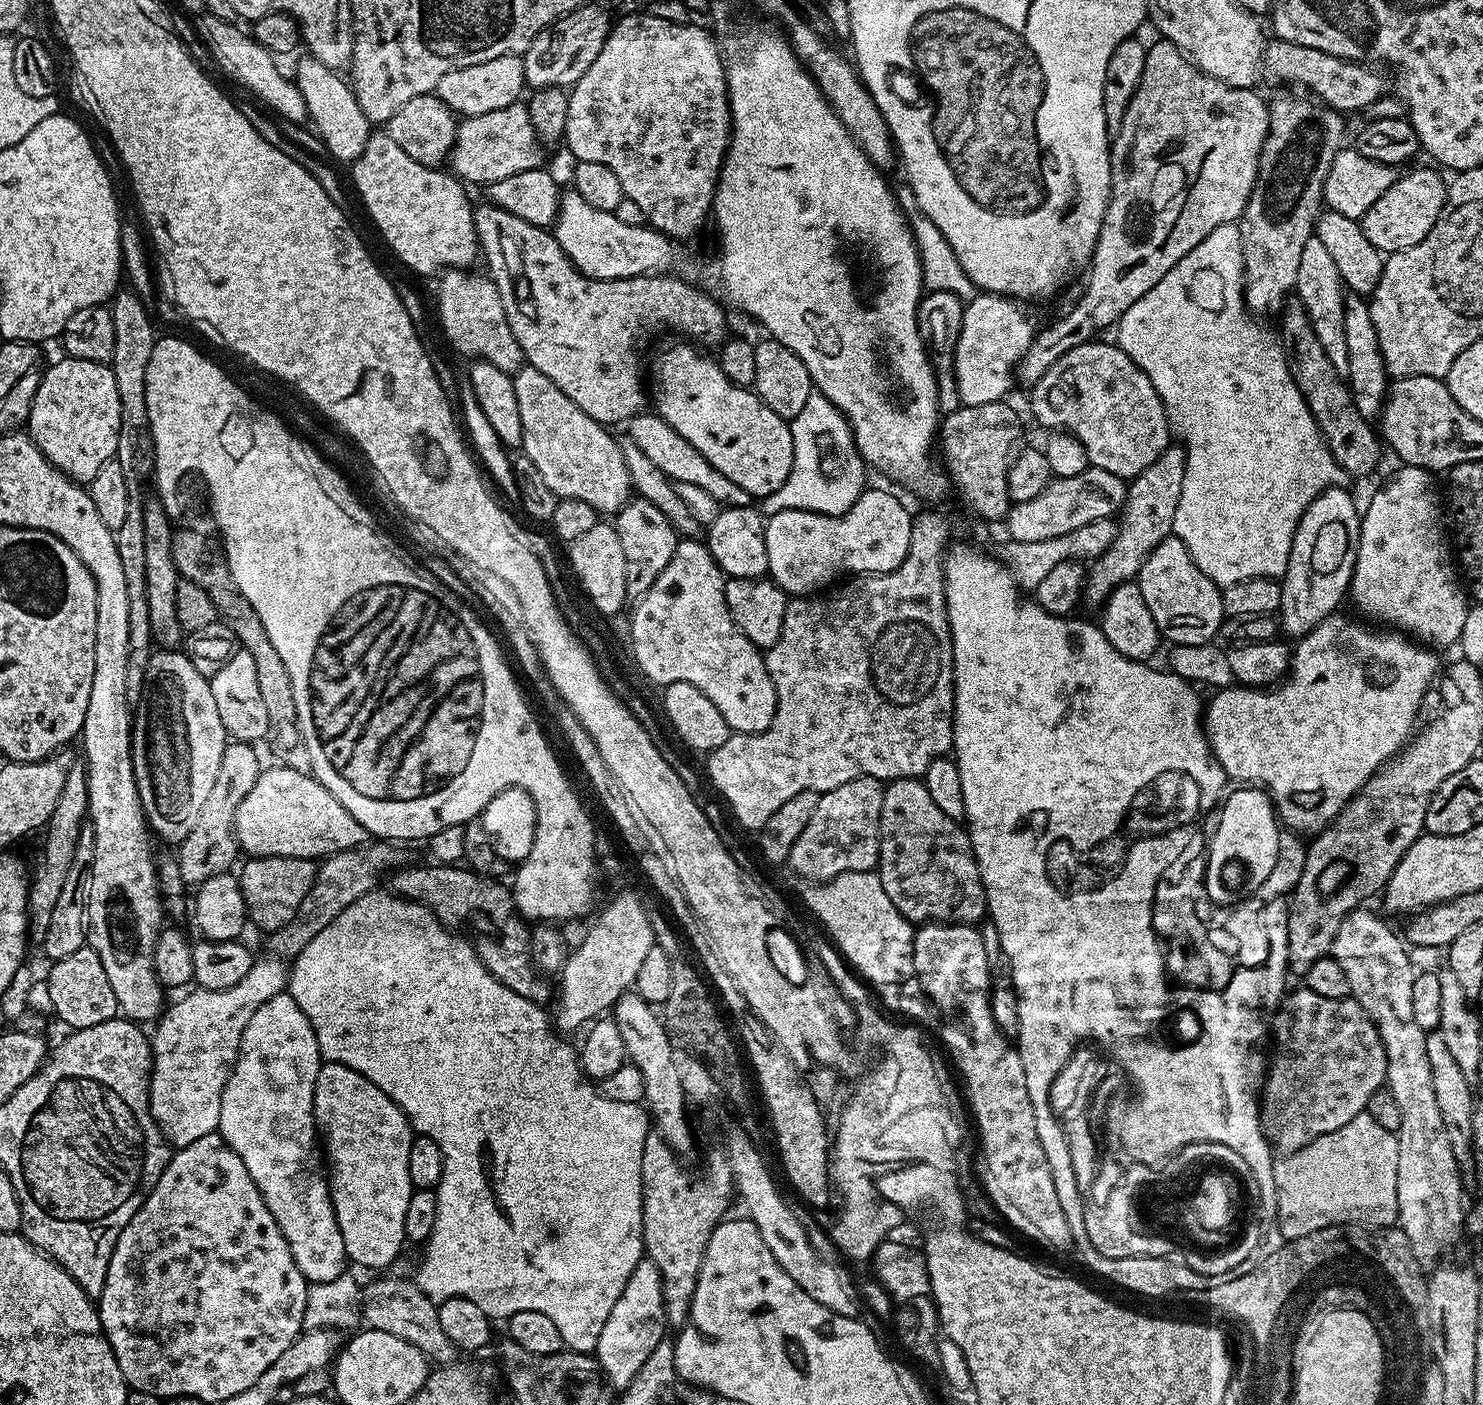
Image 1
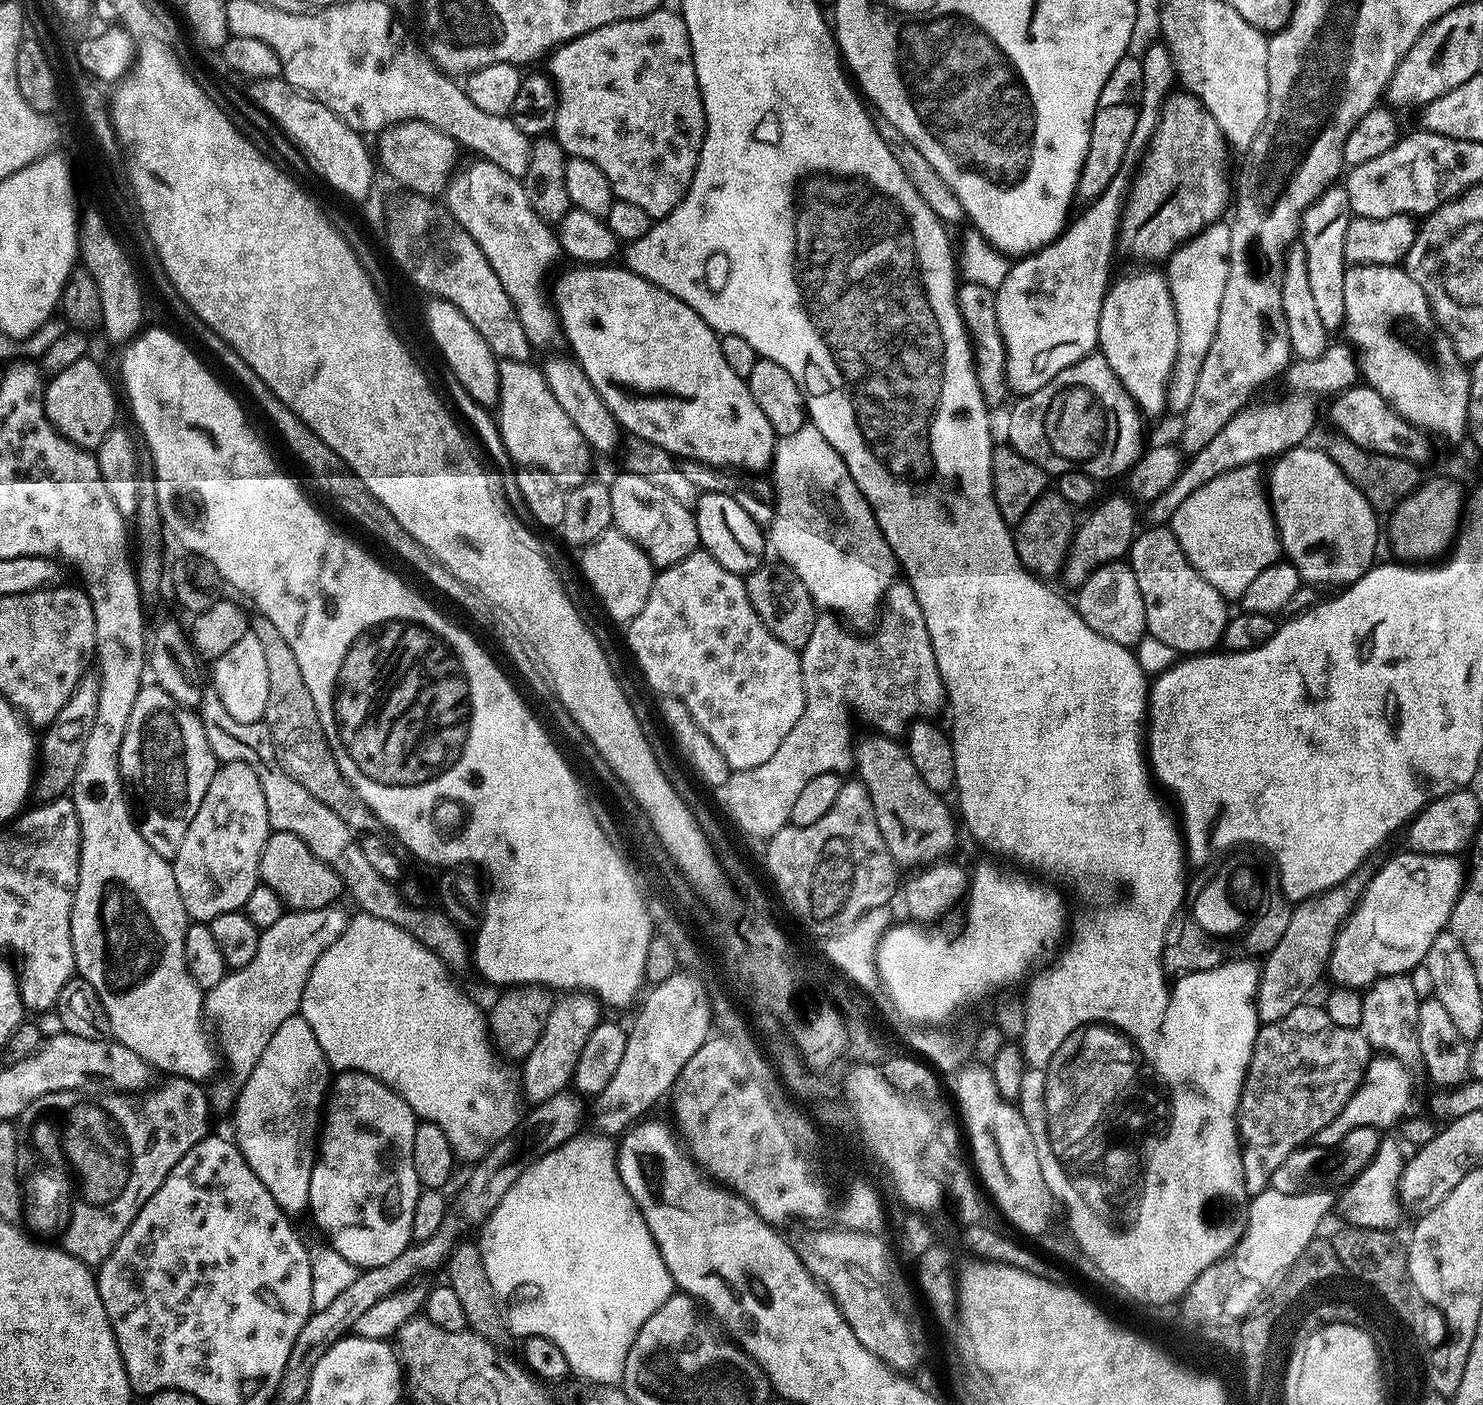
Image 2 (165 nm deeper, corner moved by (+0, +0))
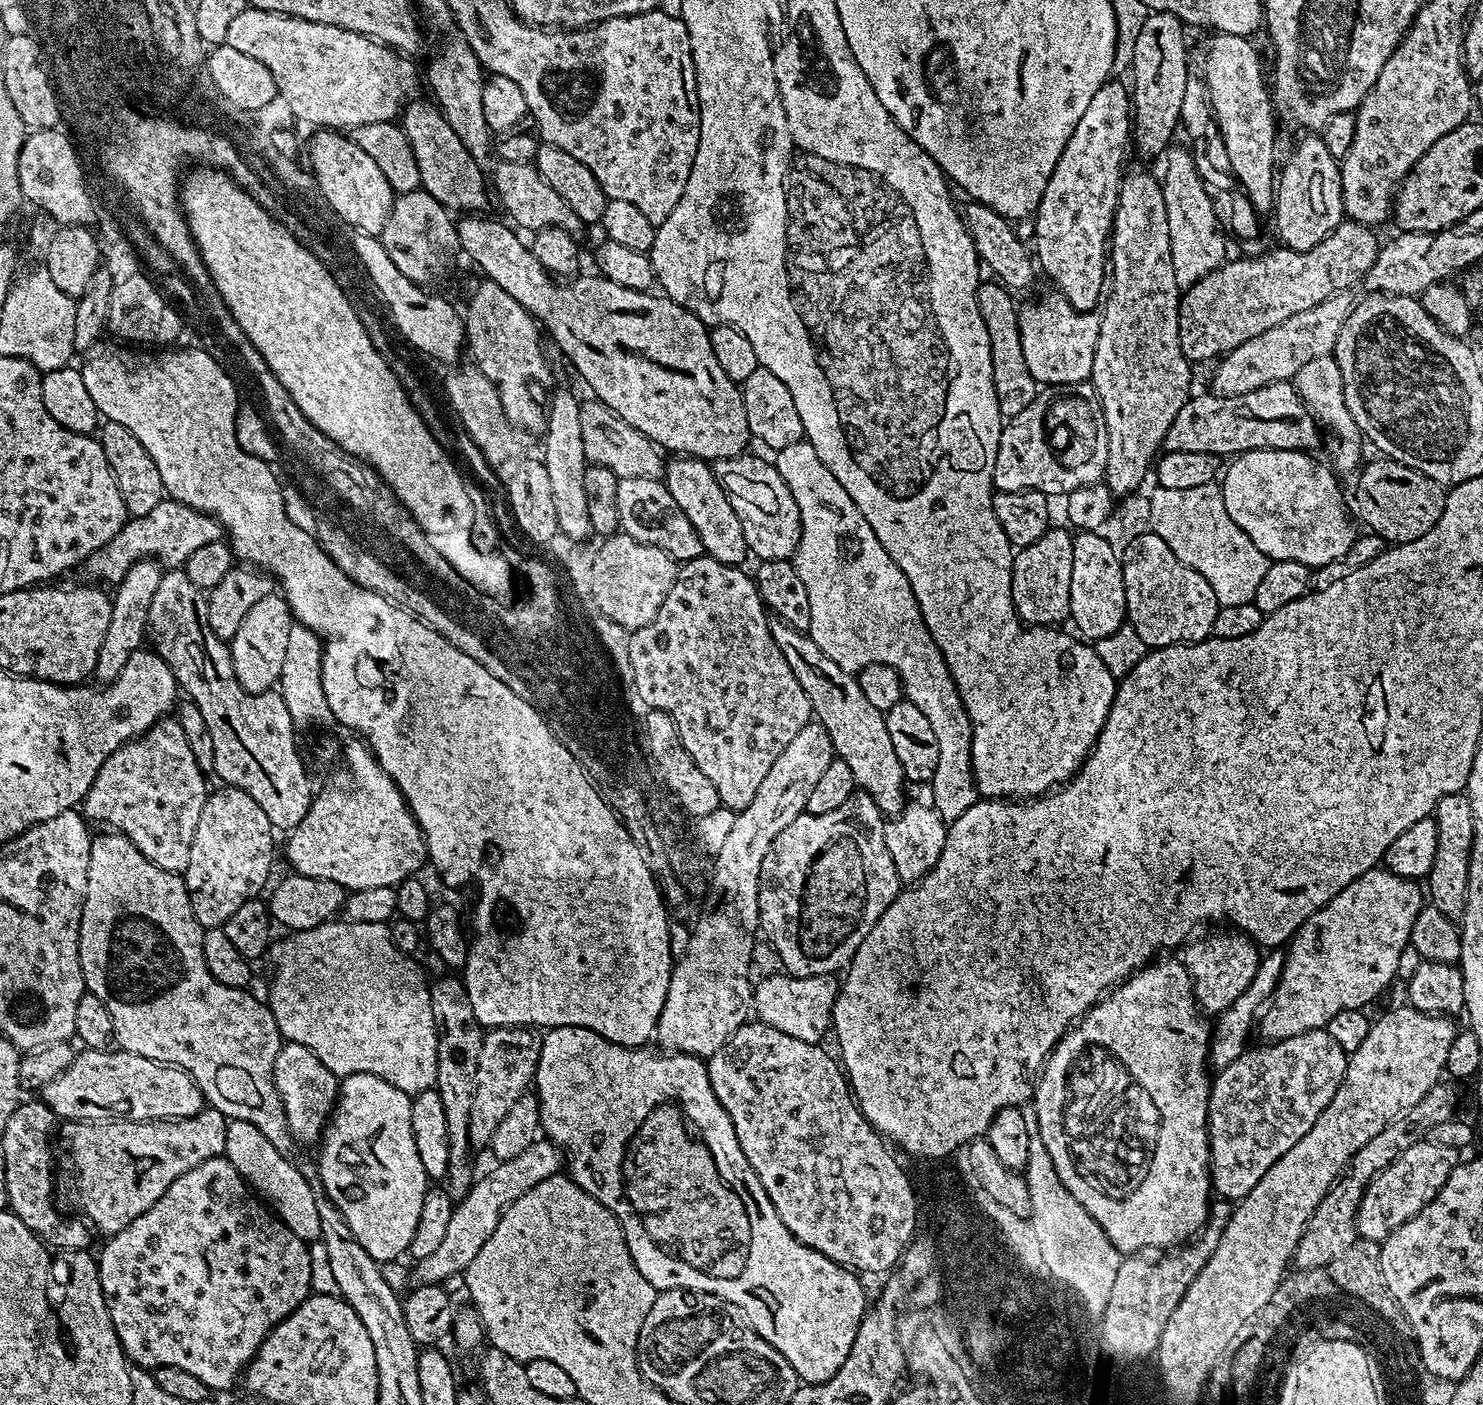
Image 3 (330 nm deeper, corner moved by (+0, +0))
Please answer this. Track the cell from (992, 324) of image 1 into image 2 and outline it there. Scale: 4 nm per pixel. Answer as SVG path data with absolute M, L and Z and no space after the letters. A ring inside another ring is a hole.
M1157 42L1149 46L1145 52L1142 52L1140 56L1142 62L1142 102L1140 103L1140 113L1138 114L1138 122L1134 126L1134 134L1130 138L1130 146L1126 150L1124 155L1124 164L1120 167L1119 174L1112 179L1110 186L1106 186L1106 190L1102 190L1102 194L1096 197L1087 205L1088 208L1080 217L1073 219L1071 223L1065 227L1064 231L1060 233L1057 240L1050 241L1045 248L1040 249L1039 252L1029 252L1028 255L1019 257L1009 267L1006 278L1002 282L1002 286L998 286L994 291L996 293L996 313L998 314L998 330L1000 331L1000 337L1004 343L1004 349L1006 350L1006 366L1004 367L1004 377L1008 380L1008 387L1017 397L1029 396L1034 394L1034 390L1042 390L1042 386L1046 386L1046 382L1050 382L1050 378L1054 378L1074 362L1078 362L1082 358L1093 355L1097 351L1098 341L1100 335L1098 334L1098 322L1100 321L1100 311L1102 310L1102 302L1106 291L1110 286L1110 279L1108 280L1108 267L1112 264L1112 248L1117 247L1118 233L1120 230L1120 214L1124 210L1124 202L1128 198L1128 189L1130 187L1130 181L1134 175L1134 169L1139 165L1142 159L1142 153L1148 146L1148 140L1152 136L1152 131L1156 128L1156 120L1160 116L1160 108L1163 106L1166 97L1169 95L1170 89L1177 83L1178 77L1176 74L1176 67L1172 65L1172 55L1168 49L1168 45L1163 42Z

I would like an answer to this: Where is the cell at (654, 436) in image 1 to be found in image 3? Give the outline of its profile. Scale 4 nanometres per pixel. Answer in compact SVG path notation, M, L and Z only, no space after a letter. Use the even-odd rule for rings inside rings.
M741 454L712 464L714 474L720 479L724 491L732 497L736 512L744 521L750 533L749 553L757 561L792 560L800 551L800 539L804 537L804 522L800 516L798 502L790 492L790 486L776 469L775 463L763 460L760 456Z

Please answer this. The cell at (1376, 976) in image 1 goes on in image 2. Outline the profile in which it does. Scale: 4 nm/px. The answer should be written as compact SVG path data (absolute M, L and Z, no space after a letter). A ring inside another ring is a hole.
M1411 975L1383 976L1363 989L1362 1022L1360 1031L1368 1039L1373 1049L1395 1060L1414 1062L1420 1060L1418 1042L1418 1006L1422 997L1414 994L1414 982Z

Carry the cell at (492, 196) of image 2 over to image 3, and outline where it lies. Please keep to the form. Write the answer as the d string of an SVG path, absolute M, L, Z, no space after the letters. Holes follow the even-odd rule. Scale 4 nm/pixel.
M416 98L411 101L405 107L403 113L402 113L402 127L404 130L404 133L406 134L408 141L410 142L412 149L414 150L416 161L418 162L418 168L420 170L420 182L422 185L422 188L429 192L434 198L438 200L438 202L444 204L445 208L449 210L455 210L457 208L457 213L460 214L480 214L485 211L484 207L488 204L488 188L490 192L490 184L488 181L488 184L486 181L484 181L484 172L481 167L481 165L478 163L478 161L472 157L470 154L470 150L466 148L466 146L462 146L462 138L458 138L458 134L454 134L454 129L450 127L450 122L446 122L446 118L444 117L443 112L440 111L439 107L431 99L428 100L420 100L421 98Z

